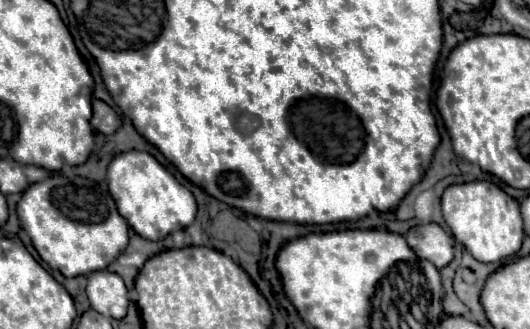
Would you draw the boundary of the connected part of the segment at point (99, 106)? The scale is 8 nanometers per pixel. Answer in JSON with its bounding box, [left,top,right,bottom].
[92,100,120,134]

